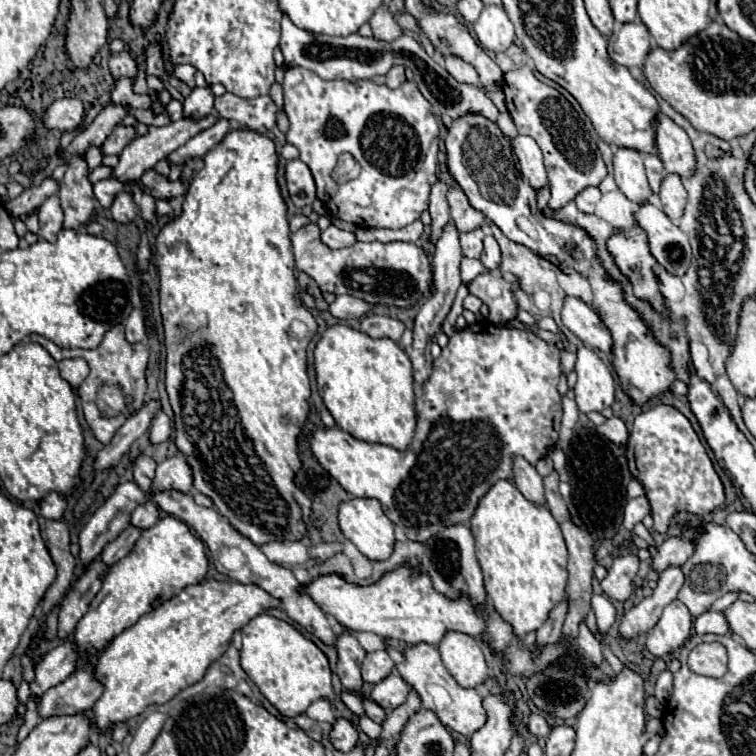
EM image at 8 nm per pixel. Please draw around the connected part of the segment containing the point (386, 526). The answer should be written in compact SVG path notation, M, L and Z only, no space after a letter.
M352 498L340 504L342 534L370 560L386 560L394 548L394 524L374 498Z

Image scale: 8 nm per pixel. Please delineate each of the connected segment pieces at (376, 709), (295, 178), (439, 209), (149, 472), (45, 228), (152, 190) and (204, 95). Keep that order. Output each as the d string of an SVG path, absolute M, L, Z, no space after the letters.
M364 700L364 710L366 710L366 716L368 716L370 720L374 720L376 724L384 724L384 720L386 720L386 712L384 712L376 702L372 702L372 700Z
M288 160L286 186L290 200L296 208L308 208L316 200L316 186L310 168L302 160Z
M438 180L434 186L432 186L432 194L430 194L430 216L432 216L432 236L430 240L436 242L438 236L442 234L442 226L450 220L450 212L448 212L448 202L446 202L446 192L448 192L448 186Z
M138 456L134 460L134 482L142 488L142 490L148 490L150 484L152 484L152 478L154 478L154 470L156 470L156 462L148 456Z
M50 196L46 198L46 202L40 206L40 212L38 212L38 218L40 218L40 230L38 230L38 236L42 240L48 240L48 242L54 242L58 232L62 230L62 208L60 208L60 200L58 196Z
M156 170L144 172L138 186L142 188L142 192L150 194L154 200L172 200L176 196L186 194L186 182L184 180L174 180L172 182L168 176L158 174Z
M210 86L194 88L192 94L184 100L184 116L188 118L202 118L212 112L214 106L214 94Z

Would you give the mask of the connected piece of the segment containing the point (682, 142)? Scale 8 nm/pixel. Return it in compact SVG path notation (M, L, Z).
M658 114L654 122L654 136L656 152L664 164L664 170L678 176L690 176L696 160L688 134L668 116Z

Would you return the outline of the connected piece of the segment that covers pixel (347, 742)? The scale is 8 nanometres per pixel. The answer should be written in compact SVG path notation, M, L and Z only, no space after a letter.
M338 718L334 722L332 732L330 732L330 740L332 740L336 750L350 752L350 748L354 748L354 744L358 744L358 730L352 722L348 722L344 718Z

